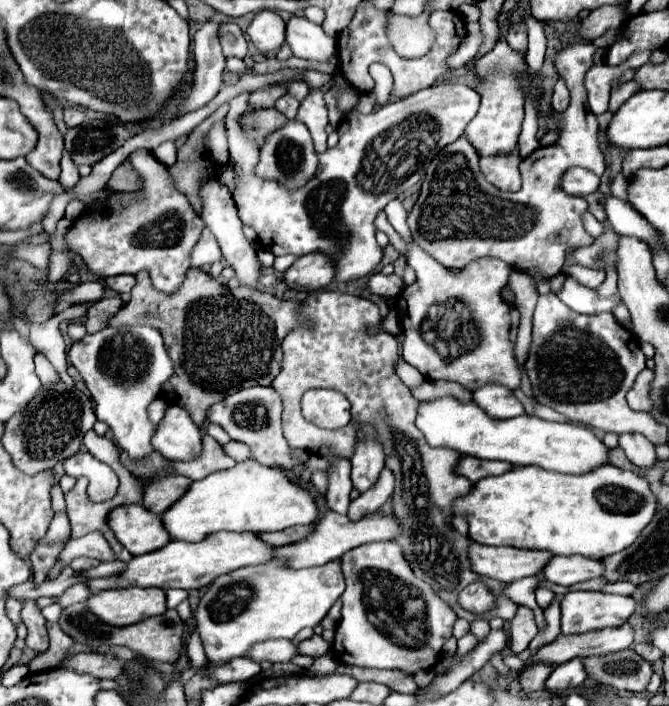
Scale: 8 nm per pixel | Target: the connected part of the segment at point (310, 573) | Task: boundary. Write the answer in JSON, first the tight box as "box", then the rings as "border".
{"box":[193,560,345,668],"border":[[[271,560],[267,564],[243,566],[215,578],[193,612],[195,630],[199,632],[207,654],[207,666],[215,668],[233,658],[247,656],[257,642],[277,638],[293,640],[299,630],[319,624],[343,590],[345,580],[341,576],[339,560],[301,570],[291,570],[281,562]]]}

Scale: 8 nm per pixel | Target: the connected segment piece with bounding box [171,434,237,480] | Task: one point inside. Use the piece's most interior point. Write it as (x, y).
(212, 459)

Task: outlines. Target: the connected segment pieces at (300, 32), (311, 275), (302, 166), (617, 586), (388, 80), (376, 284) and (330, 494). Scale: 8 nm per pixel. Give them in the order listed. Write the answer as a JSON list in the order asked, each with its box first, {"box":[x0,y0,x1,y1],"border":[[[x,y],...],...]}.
[{"box":[287,16,337,62],"border":[[[293,16],[287,22],[287,40],[291,46],[293,56],[313,60],[313,62],[327,62],[337,52],[335,38],[327,36],[325,30],[303,16]]]},{"box":[283,252,335,292],"border":[[[311,252],[299,256],[295,264],[283,274],[283,282],[289,288],[311,292],[321,290],[335,278],[335,262],[323,252]]]},{"box":[261,120,319,190],"border":[[[289,120],[289,124],[273,132],[273,136],[269,136],[269,140],[265,140],[265,146],[261,148],[261,166],[265,168],[263,172],[269,172],[269,176],[261,176],[261,178],[275,180],[287,190],[295,190],[307,184],[315,176],[317,164],[319,160],[317,160],[317,152],[313,150],[313,140],[309,136],[309,130],[299,120]]]},{"box":[601,582,635,594],"border":[[[615,582],[615,584],[605,584],[603,588],[601,588],[601,592],[611,592],[611,594],[633,594],[635,592],[635,584],[631,584],[631,582]]]},{"box":[371,64,393,106],"border":[[[373,64],[371,66],[371,76],[375,80],[375,96],[377,96],[377,104],[383,106],[389,102],[389,96],[391,96],[391,88],[393,88],[393,76],[391,76],[391,70],[383,64]]]},{"box":[367,274,403,298],"border":[[[373,274],[367,282],[367,290],[371,294],[377,294],[377,296],[383,296],[383,298],[395,298],[401,294],[403,290],[403,280],[397,276],[397,274],[389,274],[389,276],[383,276],[383,274]]]},{"box":[325,458,351,514],"border":[[[331,458],[331,468],[329,468],[329,490],[325,494],[327,506],[337,512],[337,514],[347,514],[349,508],[349,492],[351,492],[351,480],[349,480],[351,464],[345,458]]]}]

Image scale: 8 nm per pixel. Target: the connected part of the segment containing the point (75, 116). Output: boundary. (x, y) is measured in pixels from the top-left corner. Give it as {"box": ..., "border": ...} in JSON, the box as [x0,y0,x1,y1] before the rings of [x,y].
{"box":[63,108,85,128],"border":[[[65,108],[63,114],[65,114],[65,124],[67,124],[67,128],[75,128],[75,126],[81,124],[83,118],[85,118],[85,114],[83,114],[79,108]]]}

